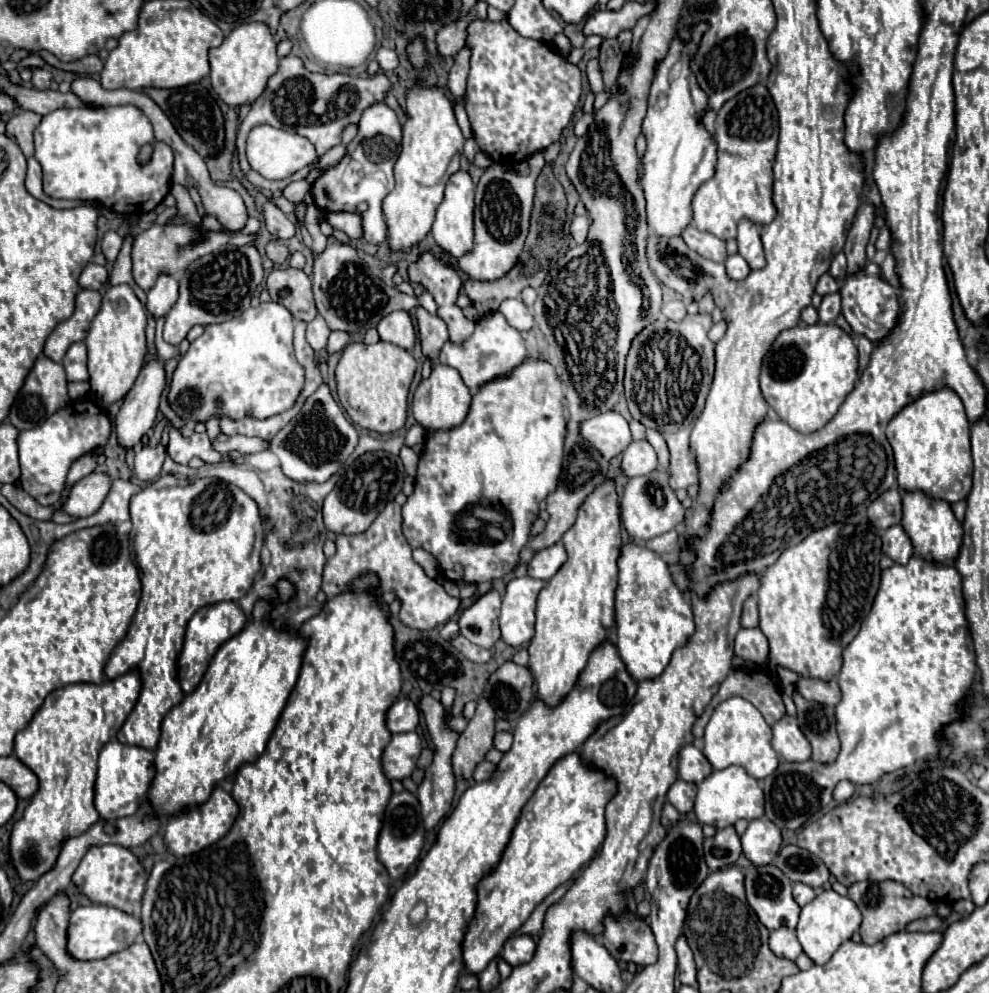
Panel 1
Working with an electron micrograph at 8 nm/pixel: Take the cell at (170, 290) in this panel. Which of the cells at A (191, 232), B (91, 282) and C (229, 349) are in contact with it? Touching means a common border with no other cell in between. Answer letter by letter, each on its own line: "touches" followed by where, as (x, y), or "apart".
A: touches (157, 278)
B: apart
C: apart

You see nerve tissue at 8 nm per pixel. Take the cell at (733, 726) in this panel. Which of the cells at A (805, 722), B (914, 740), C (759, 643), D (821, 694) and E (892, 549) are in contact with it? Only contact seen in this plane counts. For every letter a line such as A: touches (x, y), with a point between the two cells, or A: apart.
A: apart
B: touches (775, 769)
C: apart
D: apart
E: apart

